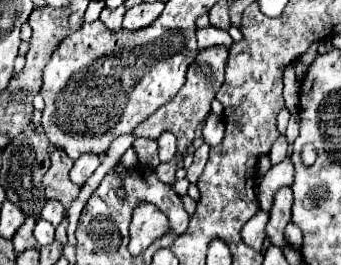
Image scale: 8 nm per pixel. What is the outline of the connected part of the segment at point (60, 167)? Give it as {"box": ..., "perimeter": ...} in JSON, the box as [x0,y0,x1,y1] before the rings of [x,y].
{"box":[43,149,81,209],"perimeter":[[[53,149],[53,153],[51,153],[51,167],[45,173],[45,177],[43,177],[45,197],[47,199],[57,199],[59,203],[63,203],[65,209],[71,207],[71,203],[75,201],[75,197],[81,191],[79,185],[69,181],[71,165],[73,165],[73,161],[61,149]]]}

